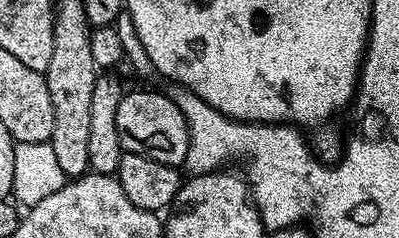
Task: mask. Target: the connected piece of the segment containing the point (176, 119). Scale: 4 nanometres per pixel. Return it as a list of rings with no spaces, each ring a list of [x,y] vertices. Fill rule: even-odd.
[[[150,90],[123,93],[116,110],[116,132],[119,134],[119,143],[125,153],[139,154],[175,168],[185,163],[190,143],[186,115],[162,94],[153,94]]]

